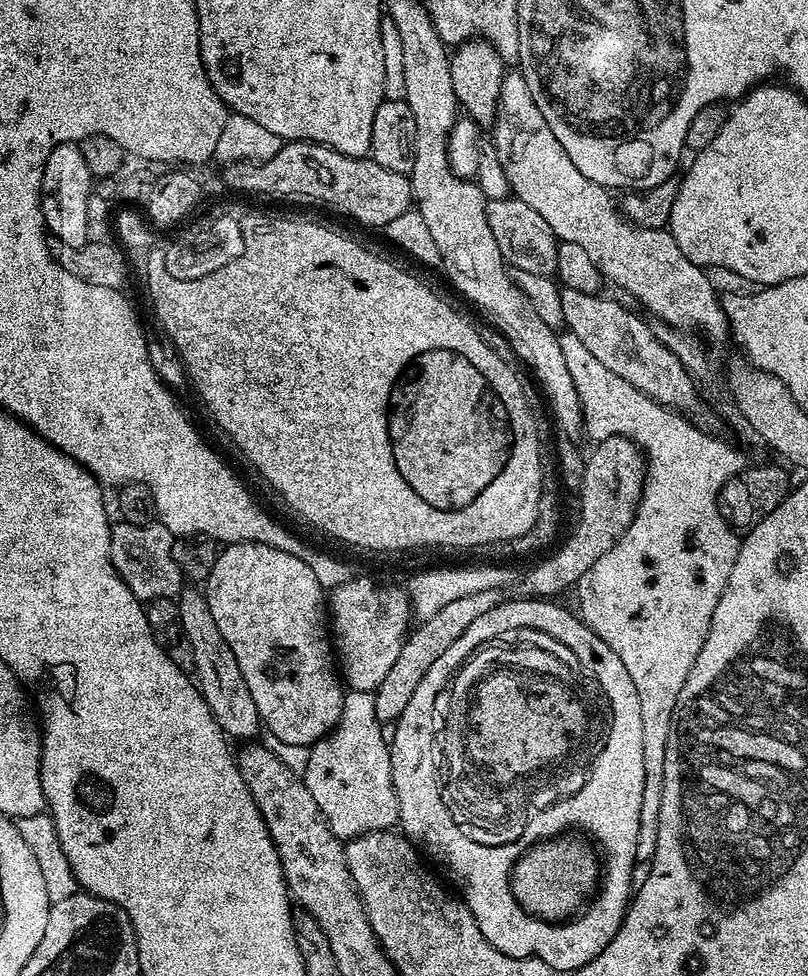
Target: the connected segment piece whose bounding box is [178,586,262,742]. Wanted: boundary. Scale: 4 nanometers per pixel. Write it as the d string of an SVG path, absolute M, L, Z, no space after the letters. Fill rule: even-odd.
M188 587L181 591L178 603L182 614L182 630L186 630L186 638L190 638L190 650L194 654L192 666L202 698L206 706L210 706L225 736L233 741L251 741L255 737L252 735L262 728L258 706L254 706L254 698L250 698L250 690L246 690L246 678L242 678L242 670L238 670L234 650L226 646L226 638L222 638L214 622L214 614L210 614L207 595L201 589L200 592L196 589L199 587Z

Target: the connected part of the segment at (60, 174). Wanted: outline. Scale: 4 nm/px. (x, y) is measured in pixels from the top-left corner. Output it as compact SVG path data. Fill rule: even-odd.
M72 142L60 144L52 151L50 158L46 158L44 177L40 187L40 209L44 215L45 229L66 246L80 248L83 244L89 243L88 235L86 234L86 202L93 194L94 177L89 167L86 166L86 159L83 158L82 150Z

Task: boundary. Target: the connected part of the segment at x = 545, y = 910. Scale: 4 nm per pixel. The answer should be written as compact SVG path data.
M561 834L525 847L510 873L518 906L539 920L567 922L577 915L593 899L602 880L601 857L588 844Z

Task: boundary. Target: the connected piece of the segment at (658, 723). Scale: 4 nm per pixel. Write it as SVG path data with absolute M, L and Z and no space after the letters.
M565 331L560 336L560 345L562 354L566 358L566 370L570 370L570 378L574 378L574 390L578 390L580 395L580 405L584 415L583 431L589 432L596 442L605 440L607 436L626 436L633 440L636 447L644 453L646 461L644 495L640 497L640 505L636 516L632 519L632 525L620 535L614 546L610 546L610 550L606 550L606 554L602 554L602 558L598 558L598 562L594 562L594 566L590 566L590 570L586 570L586 574L582 574L582 578L574 585L574 593L576 592L576 600L580 603L579 615L583 617L586 626L590 626L590 630L594 630L594 634L598 634L598 638L602 638L602 642L606 642L606 646L610 646L610 650L614 650L614 654L622 658L622 666L626 666L634 682L634 690L638 690L638 702L648 702L648 732L664 732L664 716L674 718L674 706L678 702L678 694L682 694L682 686L690 674L690 666L694 666L698 658L698 650L702 650L702 642L706 642L706 634L710 630L710 618L714 618L714 606L718 606L718 598L722 598L722 590L726 590L728 585L730 570L734 570L734 558L738 558L741 537L734 534L733 529L721 516L718 497L724 483L744 471L746 461L742 453L735 452L726 441L719 440L719 435L696 427L689 417L672 411L665 404L654 402L649 396L642 394L642 390L630 386L626 378L618 378L618 374L606 370L606 366L602 366L602 362L598 362L598 358L594 358L594 354L590 354L590 350L586 350L586 346L582 346L582 342L578 342L578 338L572 332Z

